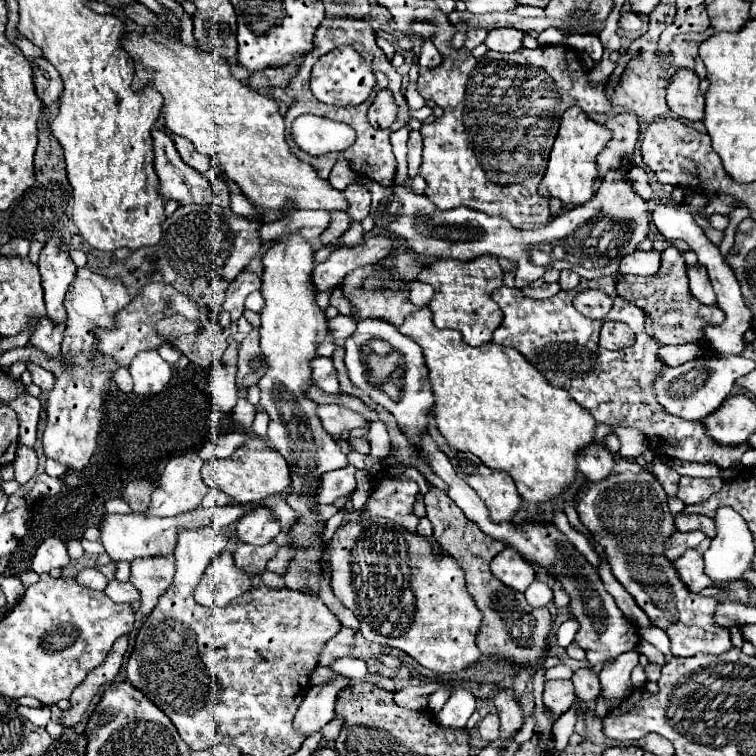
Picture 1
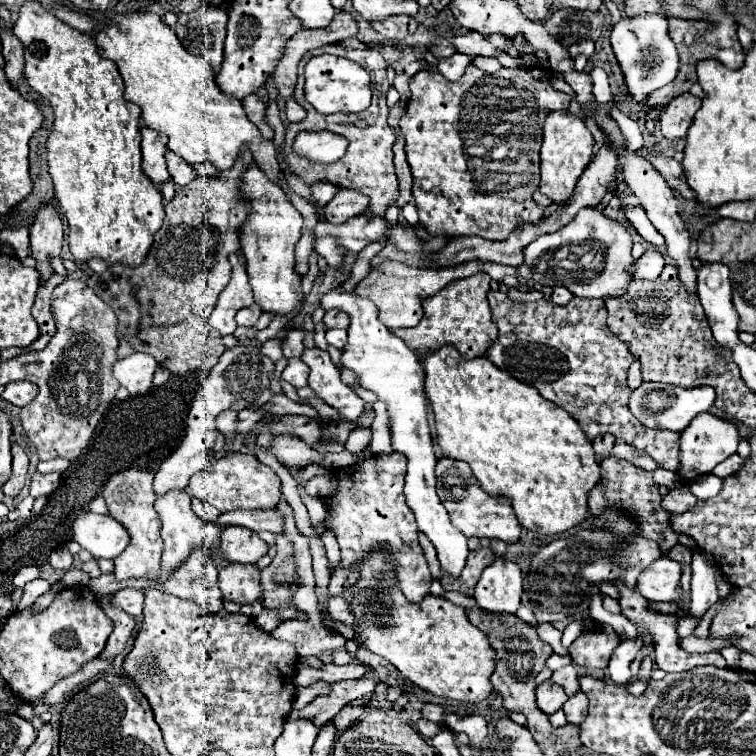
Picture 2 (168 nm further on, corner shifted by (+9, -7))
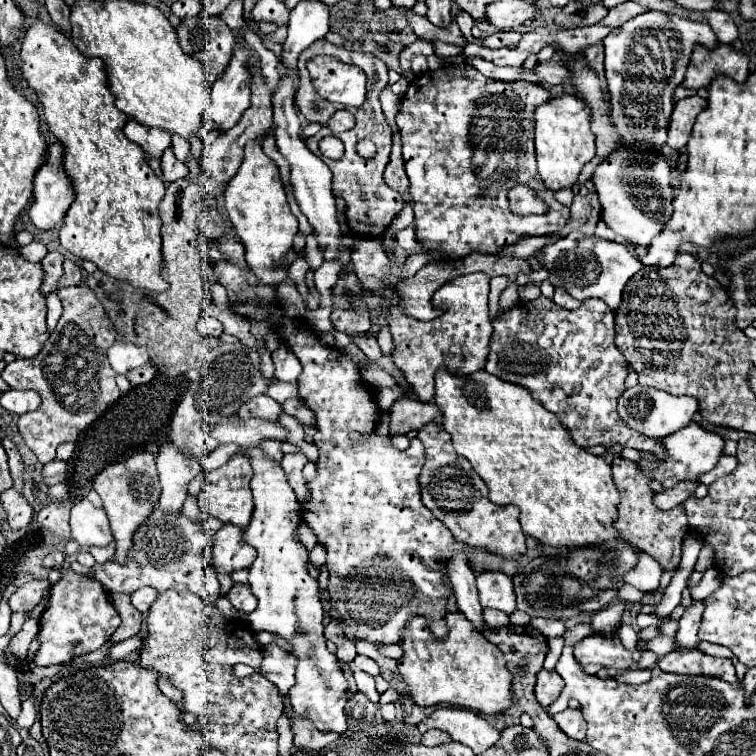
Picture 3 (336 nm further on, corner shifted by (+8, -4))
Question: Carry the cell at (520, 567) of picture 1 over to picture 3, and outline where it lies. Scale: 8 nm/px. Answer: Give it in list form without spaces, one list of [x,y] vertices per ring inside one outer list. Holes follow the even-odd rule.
[[[483,571],[477,575],[477,589],[483,607],[501,609],[507,615],[511,615],[517,609],[511,575],[503,571]]]

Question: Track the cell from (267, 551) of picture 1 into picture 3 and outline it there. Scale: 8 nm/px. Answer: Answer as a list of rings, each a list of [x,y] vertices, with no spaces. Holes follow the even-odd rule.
[[[235,583],[235,585],[229,589],[229,593],[227,593],[225,597],[231,601],[231,605],[233,605],[235,609],[245,611],[245,613],[251,613],[251,611],[257,607],[257,599],[253,597],[249,585]]]

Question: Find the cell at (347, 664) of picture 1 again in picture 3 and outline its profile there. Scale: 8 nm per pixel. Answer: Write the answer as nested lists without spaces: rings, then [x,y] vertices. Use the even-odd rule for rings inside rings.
[[[277,645],[263,647],[263,675],[279,687],[279,691],[289,691],[295,685],[295,657]]]

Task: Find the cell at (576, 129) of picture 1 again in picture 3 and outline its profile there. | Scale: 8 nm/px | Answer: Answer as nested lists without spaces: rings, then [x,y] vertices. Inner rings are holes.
[[[561,95],[535,109],[535,153],[539,175],[547,189],[573,187],[583,165],[595,157],[595,137],[589,127],[587,105],[575,95]]]

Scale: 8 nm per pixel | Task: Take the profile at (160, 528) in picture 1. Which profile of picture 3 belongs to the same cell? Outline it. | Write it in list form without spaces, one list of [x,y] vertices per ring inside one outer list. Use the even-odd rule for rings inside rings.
[[[81,499],[71,509],[71,537],[83,547],[107,547],[113,543],[113,533],[105,509],[93,507],[87,499]]]

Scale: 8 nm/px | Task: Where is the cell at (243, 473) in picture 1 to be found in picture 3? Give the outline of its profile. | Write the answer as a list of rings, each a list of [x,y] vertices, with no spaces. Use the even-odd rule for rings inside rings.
[[[235,453],[225,465],[219,469],[207,473],[203,491],[199,493],[199,507],[211,517],[221,519],[223,523],[235,523],[239,527],[247,527],[251,520],[251,509],[253,509],[253,497],[251,497],[251,461],[247,461],[247,455]]]

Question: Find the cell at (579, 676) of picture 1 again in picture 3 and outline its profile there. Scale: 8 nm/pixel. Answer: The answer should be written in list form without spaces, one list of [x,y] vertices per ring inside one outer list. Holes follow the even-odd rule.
[[[567,707],[563,713],[557,713],[553,719],[563,729],[563,733],[569,735],[571,739],[577,739],[577,741],[585,739],[585,719],[581,715],[581,709]]]

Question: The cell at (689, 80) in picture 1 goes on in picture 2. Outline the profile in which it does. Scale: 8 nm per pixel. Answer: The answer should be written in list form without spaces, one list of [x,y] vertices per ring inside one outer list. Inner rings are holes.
[[[682,94],[678,98],[674,98],[666,112],[660,118],[660,128],[664,138],[668,140],[676,140],[676,138],[686,138],[686,132],[694,120],[694,114],[700,108],[700,98],[692,96],[692,94]]]

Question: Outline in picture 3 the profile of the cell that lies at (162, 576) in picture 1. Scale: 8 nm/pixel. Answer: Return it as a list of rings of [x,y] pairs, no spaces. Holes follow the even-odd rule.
[[[139,451],[139,453],[131,455],[127,461],[105,467],[95,477],[93,489],[103,499],[103,507],[107,511],[109,521],[111,521],[113,537],[115,537],[115,543],[117,543],[115,559],[119,563],[127,563],[127,561],[131,561],[133,537],[135,537],[139,525],[143,525],[143,521],[153,513],[153,509],[155,509],[155,505],[159,501],[161,487],[159,487],[157,469],[155,469],[155,457],[151,453]]]

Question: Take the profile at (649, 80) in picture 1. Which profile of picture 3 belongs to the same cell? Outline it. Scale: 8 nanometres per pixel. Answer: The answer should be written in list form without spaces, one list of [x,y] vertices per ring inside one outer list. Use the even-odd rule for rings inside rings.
[[[719,43],[715,49],[703,49],[703,45],[697,45],[693,49],[681,87],[707,87],[711,79],[721,73],[743,83],[749,75],[749,57],[745,55],[745,51],[735,51],[731,45],[723,43]]]

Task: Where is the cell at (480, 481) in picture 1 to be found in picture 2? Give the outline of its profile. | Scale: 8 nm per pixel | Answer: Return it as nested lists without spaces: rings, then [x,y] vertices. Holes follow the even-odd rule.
[[[442,456],[436,462],[436,492],[450,514],[450,522],[466,538],[498,538],[508,544],[520,540],[520,524],[514,516],[512,502],[508,498],[492,498],[480,486],[466,462]]]

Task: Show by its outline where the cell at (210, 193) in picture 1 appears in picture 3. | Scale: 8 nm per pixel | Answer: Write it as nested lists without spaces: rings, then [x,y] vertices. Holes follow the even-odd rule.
[[[129,119],[129,123],[125,125],[123,131],[131,141],[141,145],[147,159],[159,159],[163,155],[163,151],[171,145],[171,133],[167,133],[163,129],[153,129],[153,127],[141,125],[135,119]]]

